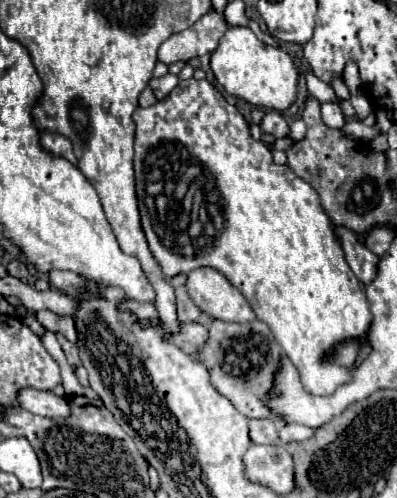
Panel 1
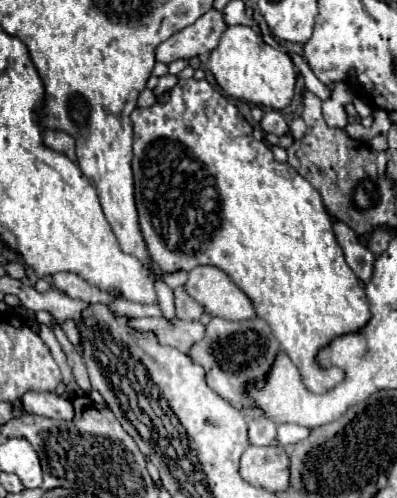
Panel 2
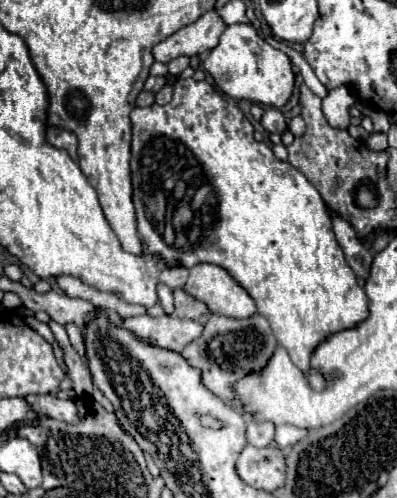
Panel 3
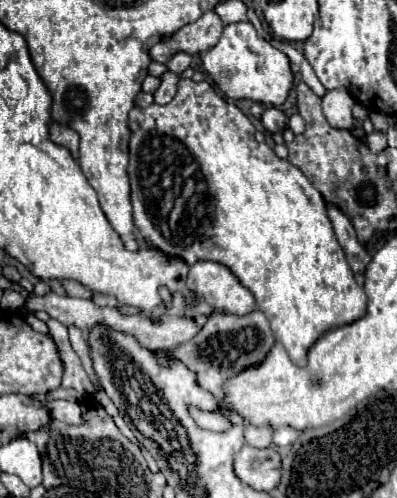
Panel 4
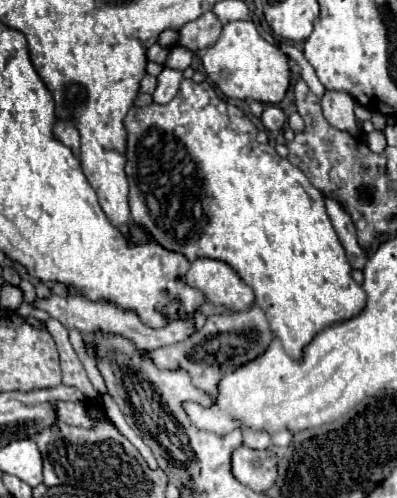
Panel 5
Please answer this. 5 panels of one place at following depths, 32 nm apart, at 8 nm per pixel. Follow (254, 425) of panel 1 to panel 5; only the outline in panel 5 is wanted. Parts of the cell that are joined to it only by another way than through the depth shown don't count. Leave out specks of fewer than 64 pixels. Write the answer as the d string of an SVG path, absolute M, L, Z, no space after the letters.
M244 428L244 444L250 448L270 448L272 446L272 436L264 430L254 430L254 428Z

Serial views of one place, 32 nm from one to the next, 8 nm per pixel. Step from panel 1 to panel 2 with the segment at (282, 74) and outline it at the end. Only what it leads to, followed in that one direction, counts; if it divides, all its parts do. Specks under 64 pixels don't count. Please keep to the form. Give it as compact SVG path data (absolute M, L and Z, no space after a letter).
M228 26L206 66L228 96L274 110L284 110L294 98L296 70L292 58L286 52L264 44L250 26Z

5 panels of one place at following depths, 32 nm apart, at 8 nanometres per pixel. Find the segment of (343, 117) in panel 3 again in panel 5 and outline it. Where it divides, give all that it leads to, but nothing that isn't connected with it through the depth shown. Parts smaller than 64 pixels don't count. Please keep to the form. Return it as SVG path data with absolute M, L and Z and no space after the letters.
M332 90L322 96L322 110L324 110L326 120L334 128L344 130L344 132L352 132L354 136L358 136L358 124L354 118L354 104L356 104L356 100L346 92Z

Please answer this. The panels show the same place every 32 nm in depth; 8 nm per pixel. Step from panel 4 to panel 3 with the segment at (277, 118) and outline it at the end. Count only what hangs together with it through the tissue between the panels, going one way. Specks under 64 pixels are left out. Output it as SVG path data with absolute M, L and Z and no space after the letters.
M266 108L266 112L264 112L264 116L262 116L260 124L264 126L264 130L266 130L266 132L284 134L284 132L288 130L286 120L284 120L284 116L282 116L282 112L280 112L280 110L276 110L276 108Z

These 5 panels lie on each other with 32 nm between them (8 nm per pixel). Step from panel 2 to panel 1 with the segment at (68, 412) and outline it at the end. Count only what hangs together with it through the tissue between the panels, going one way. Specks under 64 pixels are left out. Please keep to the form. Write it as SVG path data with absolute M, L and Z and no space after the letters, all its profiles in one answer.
M22 388L16 396L16 402L28 412L48 418L64 418L70 412L66 398L60 398L54 392L42 392L34 388Z

